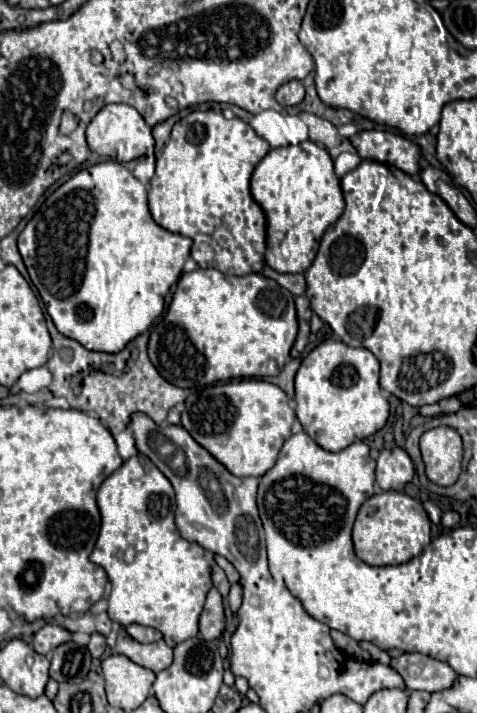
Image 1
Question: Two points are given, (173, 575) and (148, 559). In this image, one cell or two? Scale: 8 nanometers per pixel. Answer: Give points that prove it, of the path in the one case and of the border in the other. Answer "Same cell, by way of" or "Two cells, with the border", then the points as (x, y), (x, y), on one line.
Same cell, by way of (166, 558)

